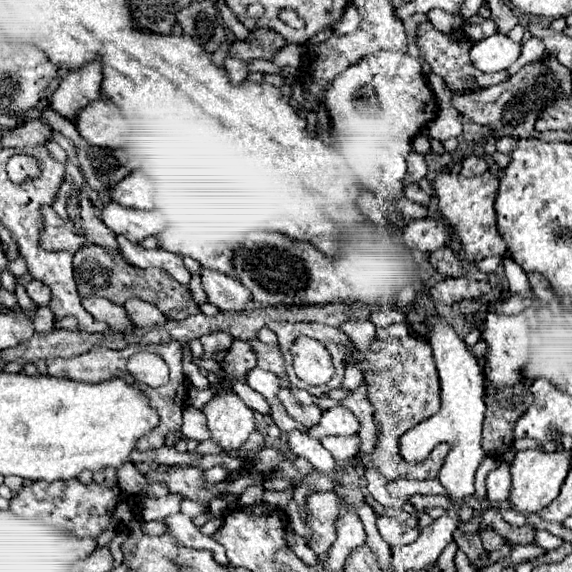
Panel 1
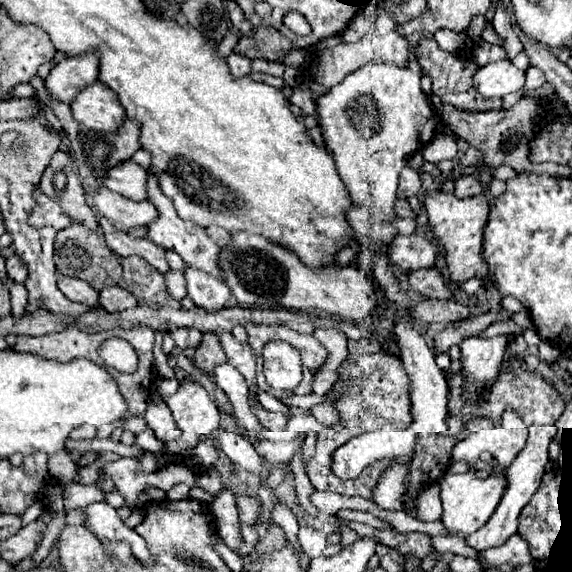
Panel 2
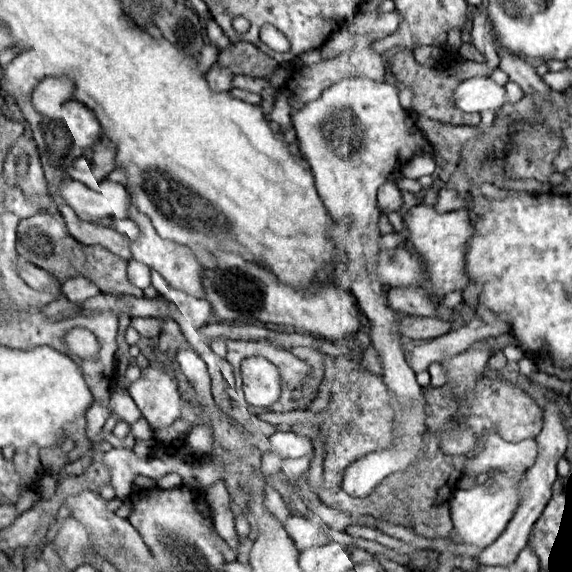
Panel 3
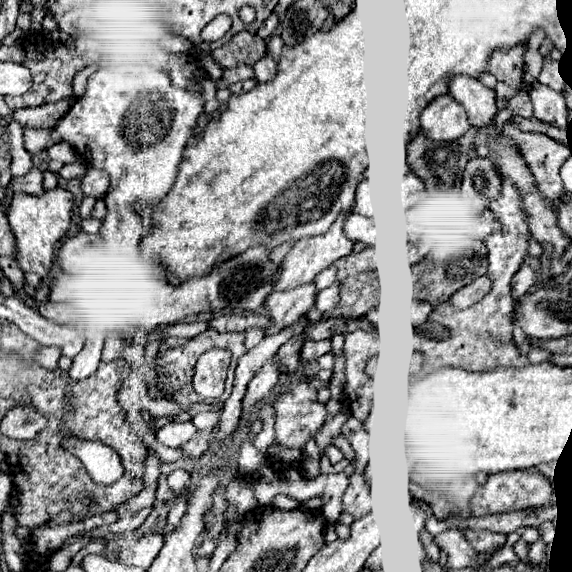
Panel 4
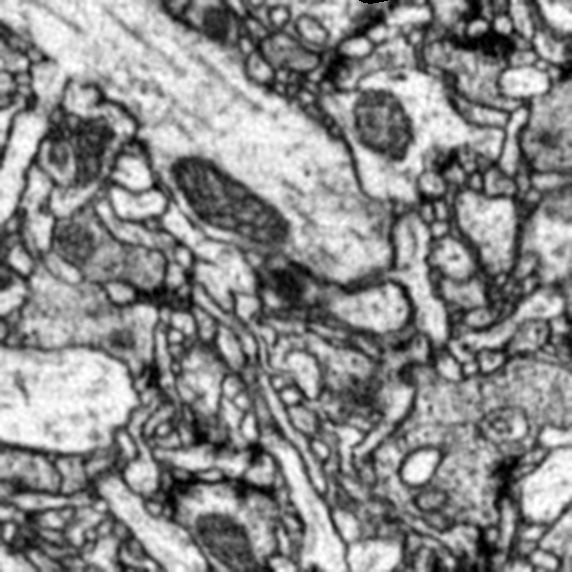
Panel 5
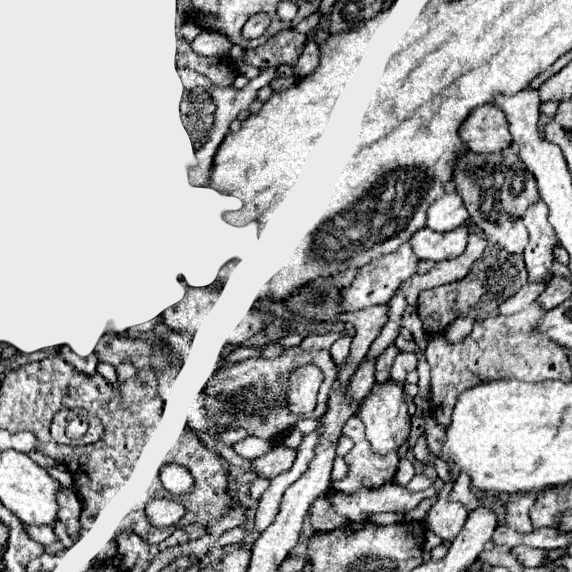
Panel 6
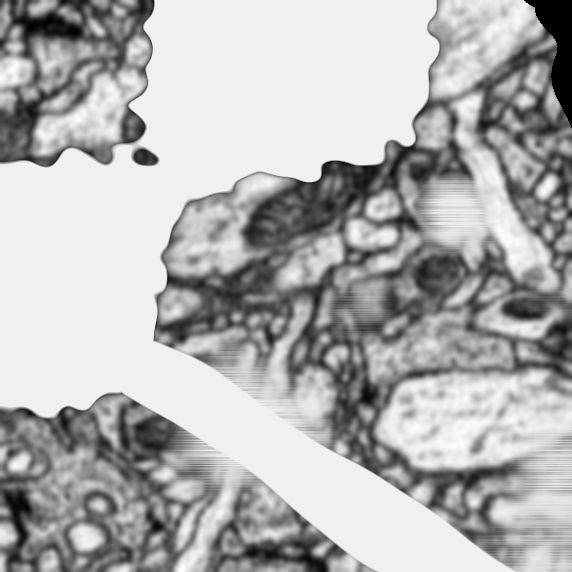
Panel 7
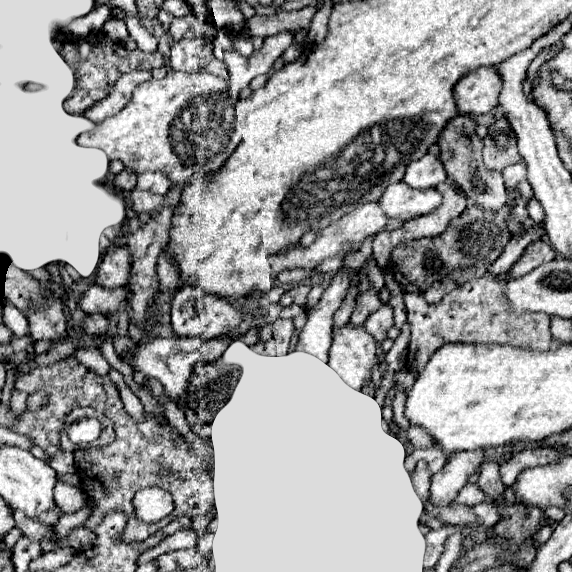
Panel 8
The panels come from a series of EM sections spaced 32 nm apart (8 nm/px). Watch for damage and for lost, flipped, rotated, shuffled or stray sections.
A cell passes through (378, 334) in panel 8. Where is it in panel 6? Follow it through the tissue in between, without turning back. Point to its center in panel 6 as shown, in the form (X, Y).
(406, 362)

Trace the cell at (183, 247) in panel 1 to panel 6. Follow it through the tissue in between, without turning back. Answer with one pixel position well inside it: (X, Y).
(377, 283)

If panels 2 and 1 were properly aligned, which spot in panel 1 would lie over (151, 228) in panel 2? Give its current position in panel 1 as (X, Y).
(167, 237)

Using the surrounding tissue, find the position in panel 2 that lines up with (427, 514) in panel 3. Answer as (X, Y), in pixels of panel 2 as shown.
(418, 498)

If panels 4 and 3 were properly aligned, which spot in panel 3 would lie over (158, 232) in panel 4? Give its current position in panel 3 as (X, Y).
(330, 244)

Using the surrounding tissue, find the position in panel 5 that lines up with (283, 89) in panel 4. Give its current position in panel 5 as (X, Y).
(240, 91)

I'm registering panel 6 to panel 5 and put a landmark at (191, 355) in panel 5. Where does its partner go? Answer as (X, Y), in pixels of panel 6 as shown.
(395, 397)

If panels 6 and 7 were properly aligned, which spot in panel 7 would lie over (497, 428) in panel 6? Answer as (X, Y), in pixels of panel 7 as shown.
(435, 414)

